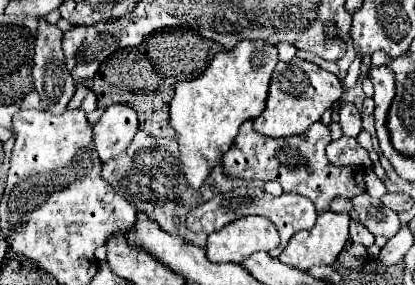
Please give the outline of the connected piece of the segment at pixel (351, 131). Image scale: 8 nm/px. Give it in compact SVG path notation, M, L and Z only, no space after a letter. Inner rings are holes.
M341 104L339 116L341 116L339 124L341 124L341 128L343 128L343 134L345 134L345 136L351 136L351 138L357 138L357 134L363 130L359 110L357 110L353 104Z

